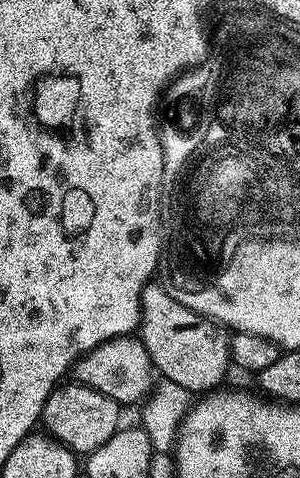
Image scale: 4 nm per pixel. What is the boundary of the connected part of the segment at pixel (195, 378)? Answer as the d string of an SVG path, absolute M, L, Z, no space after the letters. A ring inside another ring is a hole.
M147 287L143 302L138 335L150 354L153 369L163 379L178 382L178 386L193 394L207 394L219 389L230 369L229 337L225 329L207 316L199 316L194 310L168 299L164 292L156 292L154 287Z

